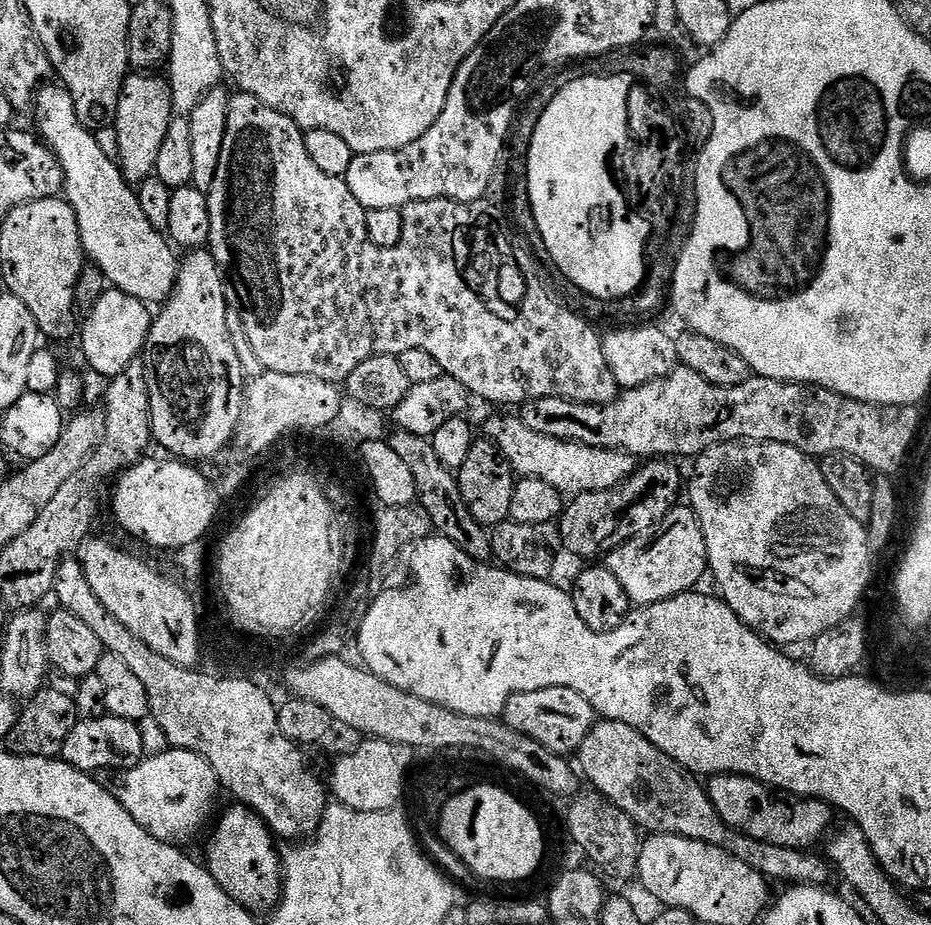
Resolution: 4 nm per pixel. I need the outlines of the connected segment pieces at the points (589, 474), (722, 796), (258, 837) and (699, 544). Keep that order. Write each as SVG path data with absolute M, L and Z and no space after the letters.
M516 414L486 417L483 435L496 445L497 452L513 473L521 472L521 477L540 479L561 494L612 488L630 470L629 457L615 448L595 448L590 444L580 444L576 440L563 440L550 434L540 434L538 430L530 430L530 426L526 426L526 422L522 422Z
M730 772L713 775L706 785L706 793L717 814L738 832L761 840L777 844L783 848L801 850L825 835L825 828L830 820L830 808L819 798L801 798L795 794L784 795L773 790L761 780L752 780L748 776L738 776Z
M239 802L233 805L216 828L216 837L208 848L206 864L221 890L238 903L248 906L263 890L264 883L268 880L268 871L275 862L277 865L278 856L272 850L273 841L270 839L268 825L251 808L246 808Z
M669 507L656 523L632 534L637 536L629 535L629 540L618 545L608 556L606 567L610 574L614 574L614 578L621 583L627 599L637 605L652 604L667 596L675 596L687 585L684 583L695 570L696 563L699 560L701 563L704 539L700 533L700 524L691 507L680 507Z

